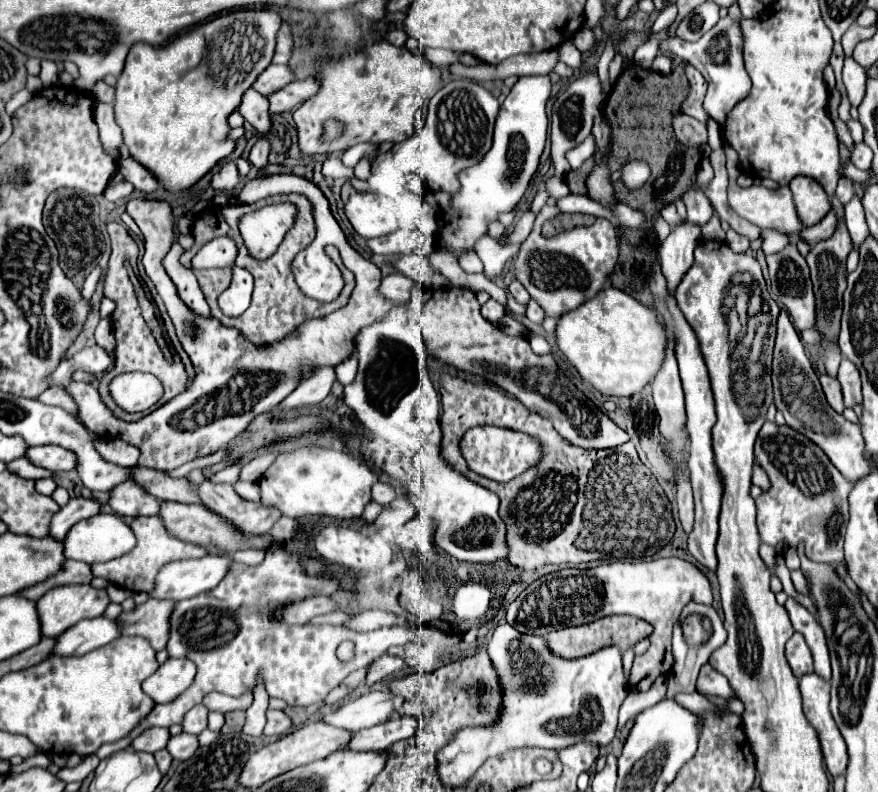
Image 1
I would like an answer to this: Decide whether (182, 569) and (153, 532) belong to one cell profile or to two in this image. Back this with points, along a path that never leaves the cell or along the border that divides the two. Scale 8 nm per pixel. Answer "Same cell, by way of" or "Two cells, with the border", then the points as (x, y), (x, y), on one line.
Two cells, with the border (148, 593), (152, 591), (152, 588), (155, 588), (156, 576), (166, 564), (181, 559), (201, 558), (202, 556), (207, 556), (211, 551)

